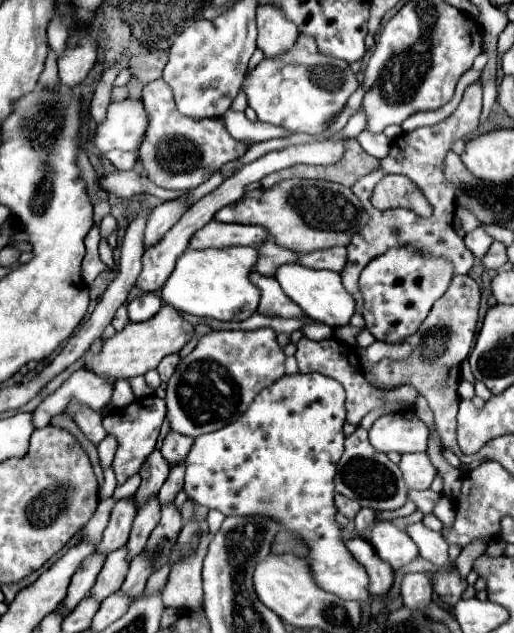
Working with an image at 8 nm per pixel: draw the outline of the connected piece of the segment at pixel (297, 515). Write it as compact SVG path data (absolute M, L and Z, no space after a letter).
M295 373L295 375L285 375L281 377L277 383L269 385L265 391L261 391L261 395L257 395L257 399L253 399L253 403L249 405L249 411L245 411L245 415L241 415L237 421L225 425L223 429L215 431L215 433L209 433L209 435L201 435L195 439L187 459L185 459L185 485L183 485L183 491L187 493L189 499L193 499L195 503L199 505L205 505L209 509L217 509L221 511L223 515L265 515L265 517L271 517L271 519L277 519L285 529L297 533L309 547L311 547L311 553L309 553L309 565L313 567L313 575L317 579L317 585L345 601L355 601L359 605L367 603L371 599L371 593L369 593L369 577L367 577L367 571L353 559L353 555L347 551L347 547L343 545L343 539L339 535L339 525L335 521L335 503L333 503L333 477L337 473L337 461L341 459L343 455L343 441L345 441L345 435L343 435L343 423L345 423L345 391L343 387L335 381L335 379L329 379L321 373L309 373L309 375L303 375L303 373Z

